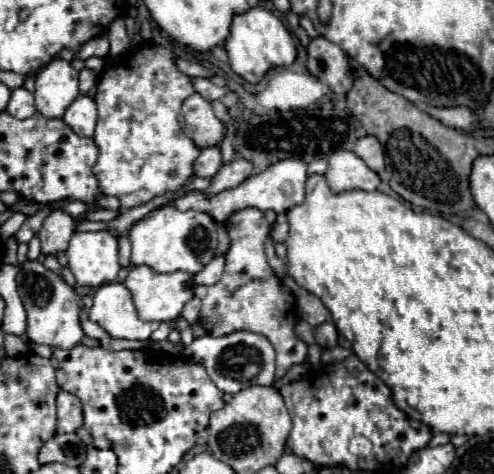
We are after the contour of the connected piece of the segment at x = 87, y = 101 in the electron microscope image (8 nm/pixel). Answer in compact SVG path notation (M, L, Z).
M80 95L64 113L64 123L82 137L92 137L96 127L96 103L88 95Z

